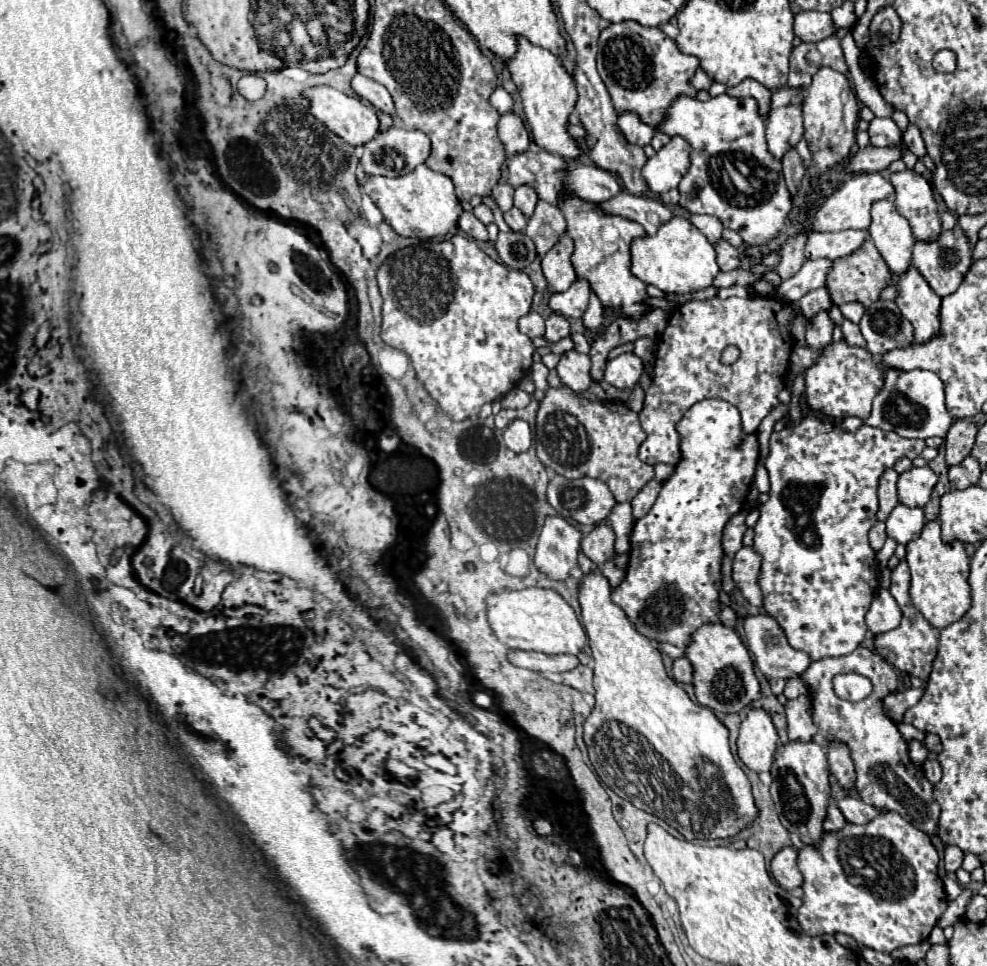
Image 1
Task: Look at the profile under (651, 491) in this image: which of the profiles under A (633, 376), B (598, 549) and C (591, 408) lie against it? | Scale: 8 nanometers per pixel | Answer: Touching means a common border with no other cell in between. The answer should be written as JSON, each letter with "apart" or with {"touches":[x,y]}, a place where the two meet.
{"A":"apart","B":"apart","C":{"touches":[641,489]}}

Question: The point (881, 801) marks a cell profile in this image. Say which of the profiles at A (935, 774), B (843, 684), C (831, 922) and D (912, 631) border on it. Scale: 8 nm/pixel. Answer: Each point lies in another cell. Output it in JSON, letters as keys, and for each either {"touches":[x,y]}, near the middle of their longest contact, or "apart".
{"A":{"touches":[925,775]},"B":{"touches":[856,675]},"C":{"touches":[907,820]},"D":{"touches":[886,660]}}

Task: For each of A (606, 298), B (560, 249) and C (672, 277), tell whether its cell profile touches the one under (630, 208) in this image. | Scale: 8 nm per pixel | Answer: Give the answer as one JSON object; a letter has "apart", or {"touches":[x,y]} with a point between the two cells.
{"A":{"touches":[624,217]},"B":"apart","C":{"touches":[660,226]}}

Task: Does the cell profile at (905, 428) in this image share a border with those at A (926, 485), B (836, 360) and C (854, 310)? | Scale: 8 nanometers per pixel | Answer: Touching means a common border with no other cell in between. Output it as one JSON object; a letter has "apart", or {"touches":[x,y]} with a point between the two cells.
{"A":"apart","B":{"touches":[877,393]},"C":"apart"}

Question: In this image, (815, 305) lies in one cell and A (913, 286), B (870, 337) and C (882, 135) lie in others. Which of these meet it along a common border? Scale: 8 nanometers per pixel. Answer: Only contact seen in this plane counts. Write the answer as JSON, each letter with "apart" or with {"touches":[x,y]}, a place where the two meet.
{"A":"apart","B":"apart","C":"apart"}

